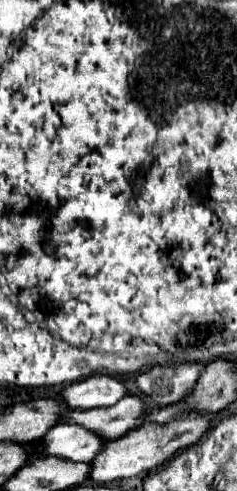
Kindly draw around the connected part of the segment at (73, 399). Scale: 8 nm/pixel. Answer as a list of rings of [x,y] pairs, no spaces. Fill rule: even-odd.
[[[97,374],[97,376],[89,376],[81,382],[67,386],[61,392],[61,398],[73,410],[77,410],[77,408],[89,410],[89,408],[97,408],[97,406],[111,406],[117,400],[125,398],[125,394],[129,394],[129,392],[121,380],[117,380],[115,376]]]

